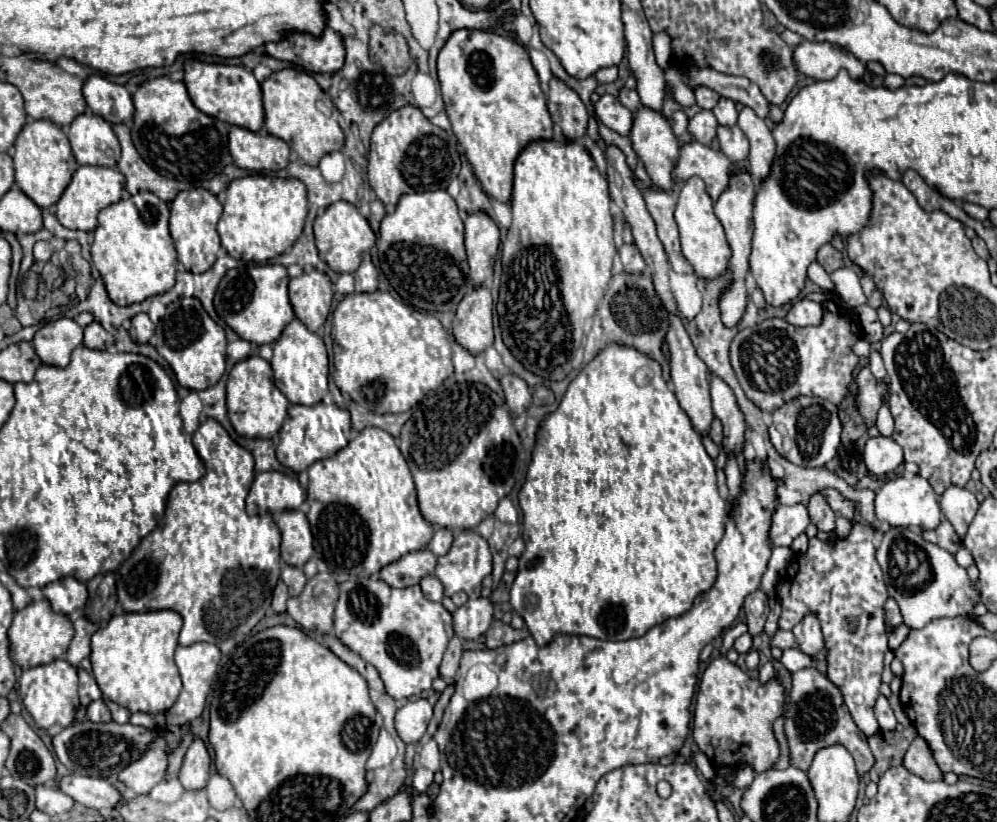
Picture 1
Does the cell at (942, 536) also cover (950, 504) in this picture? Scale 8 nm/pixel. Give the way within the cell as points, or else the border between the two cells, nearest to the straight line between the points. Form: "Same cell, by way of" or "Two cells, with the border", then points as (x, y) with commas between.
Two cells, with the border (943, 518), (946, 518), (952, 524), (952, 527), (954, 527), (954, 531), (956, 531), (958, 537), (962, 541)

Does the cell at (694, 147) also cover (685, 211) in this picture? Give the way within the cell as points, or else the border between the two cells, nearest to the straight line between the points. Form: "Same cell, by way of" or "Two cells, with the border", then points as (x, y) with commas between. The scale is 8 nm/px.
Two cells, with the border (681, 184), (692, 177), (701, 177), (703, 184), (706, 184), (708, 195), (715, 202)

